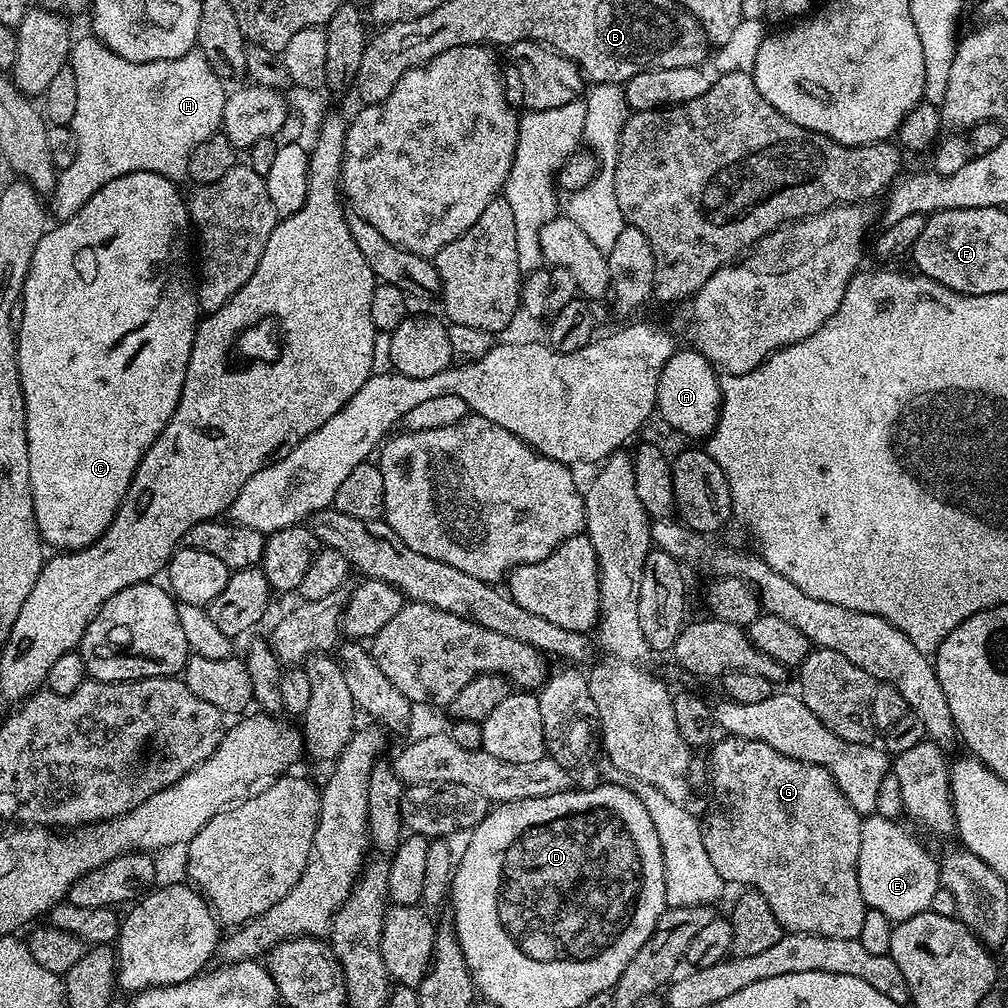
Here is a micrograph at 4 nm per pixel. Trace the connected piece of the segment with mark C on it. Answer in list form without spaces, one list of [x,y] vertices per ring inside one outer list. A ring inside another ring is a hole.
[[[131,172],[125,176],[114,178],[110,182],[106,182],[106,186],[102,186],[102,190],[98,190],[98,194],[94,194],[90,198],[90,202],[86,202],[86,206],[82,206],[82,210],[78,210],[78,214],[74,214],[69,220],[59,221],[55,226],[49,227],[44,233],[42,242],[38,242],[38,250],[34,250],[34,258],[30,262],[30,270],[26,274],[26,282],[24,283],[24,291],[22,293],[22,307],[18,312],[18,331],[16,333],[16,361],[18,362],[18,370],[20,371],[20,381],[22,382],[22,390],[24,391],[24,401],[26,402],[26,438],[30,446],[30,486],[34,490],[34,514],[38,522],[38,530],[43,538],[45,545],[56,547],[56,550],[65,552],[77,552],[79,548],[85,548],[94,543],[94,541],[104,533],[112,524],[113,518],[118,514],[120,504],[126,498],[126,490],[130,486],[130,482],[134,478],[134,474],[138,470],[138,462],[142,462],[142,458],[146,454],[146,450],[150,450],[150,446],[158,438],[158,434],[162,434],[162,430],[166,426],[166,422],[170,422],[170,418],[174,414],[174,410],[180,401],[182,394],[182,386],[186,378],[186,370],[190,362],[190,354],[192,353],[192,343],[196,337],[196,326],[198,323],[198,305],[196,303],[196,290],[194,280],[188,277],[188,236],[190,240],[190,217],[188,215],[188,205],[185,197],[180,197],[177,181],[168,180],[162,174],[154,174],[153,172]]]

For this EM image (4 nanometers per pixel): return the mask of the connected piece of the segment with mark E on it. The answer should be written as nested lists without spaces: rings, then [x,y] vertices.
[[[879,814],[865,815],[860,825],[860,853],[858,854],[858,886],[865,905],[874,910],[882,910],[886,918],[899,922],[914,918],[914,914],[929,911],[934,902],[934,894],[940,889],[940,860],[932,857],[924,849],[924,844],[912,832],[900,825],[901,821]]]

